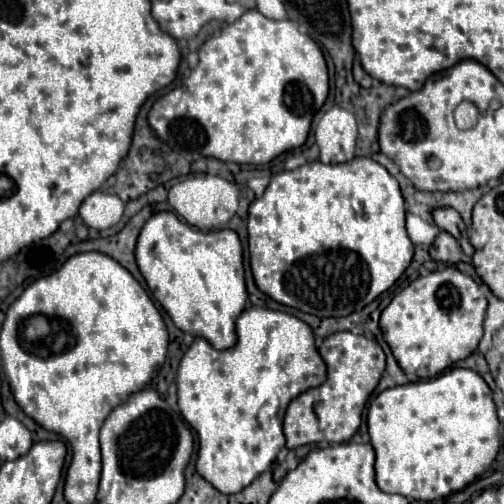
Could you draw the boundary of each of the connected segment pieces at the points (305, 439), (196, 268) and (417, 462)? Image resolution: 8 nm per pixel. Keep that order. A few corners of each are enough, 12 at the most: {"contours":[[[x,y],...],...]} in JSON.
{"contours":[[[327,336],[327,380],[291,400],[289,450],[349,442],[385,370],[383,348]],[[153,214],[137,266],[177,328],[237,342],[235,230]],[[467,368],[383,390],[367,424],[383,492],[445,500],[501,446]]]}

